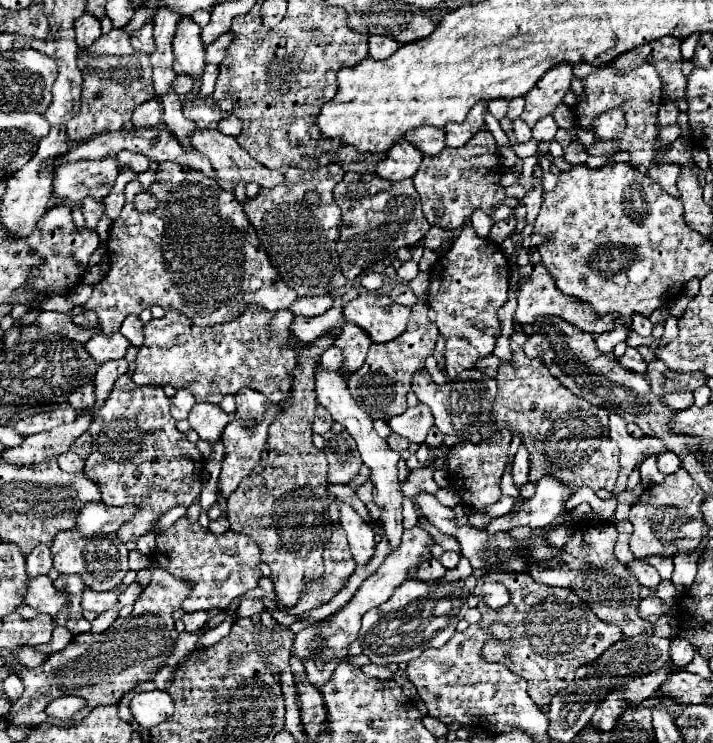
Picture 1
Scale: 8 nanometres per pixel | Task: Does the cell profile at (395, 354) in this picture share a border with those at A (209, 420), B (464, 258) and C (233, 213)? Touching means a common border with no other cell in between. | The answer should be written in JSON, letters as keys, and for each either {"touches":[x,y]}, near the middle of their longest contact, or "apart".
{"A":"apart","B":{"touches":[437,327]},"C":"apart"}

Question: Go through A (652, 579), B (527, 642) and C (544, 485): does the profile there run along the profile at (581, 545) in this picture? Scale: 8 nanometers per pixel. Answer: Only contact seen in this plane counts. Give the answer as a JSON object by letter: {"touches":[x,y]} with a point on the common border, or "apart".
{"A":{"touches":[632,575]},"B":{"touches":[580,598]},"C":{"touches":[528,526]}}

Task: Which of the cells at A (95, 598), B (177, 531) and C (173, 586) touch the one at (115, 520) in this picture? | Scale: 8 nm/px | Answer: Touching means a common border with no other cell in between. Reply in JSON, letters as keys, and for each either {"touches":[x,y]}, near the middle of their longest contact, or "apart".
{"A":"apart","B":"apart","C":"apart"}

